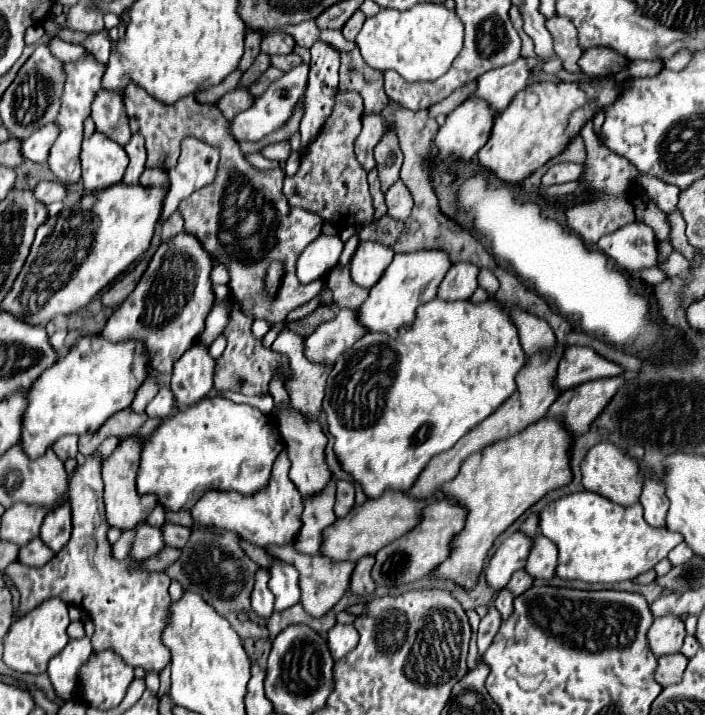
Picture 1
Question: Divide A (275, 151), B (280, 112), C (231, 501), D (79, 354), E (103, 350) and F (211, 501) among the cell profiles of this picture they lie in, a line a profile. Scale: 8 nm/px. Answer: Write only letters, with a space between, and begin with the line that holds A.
A
B
C F
D E

